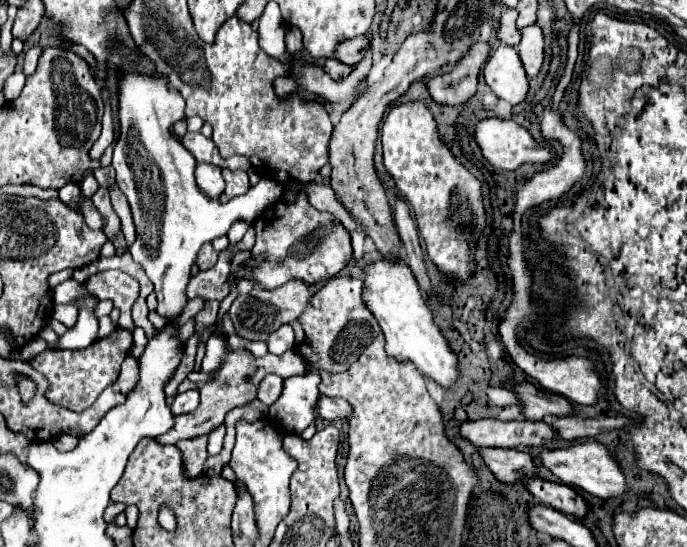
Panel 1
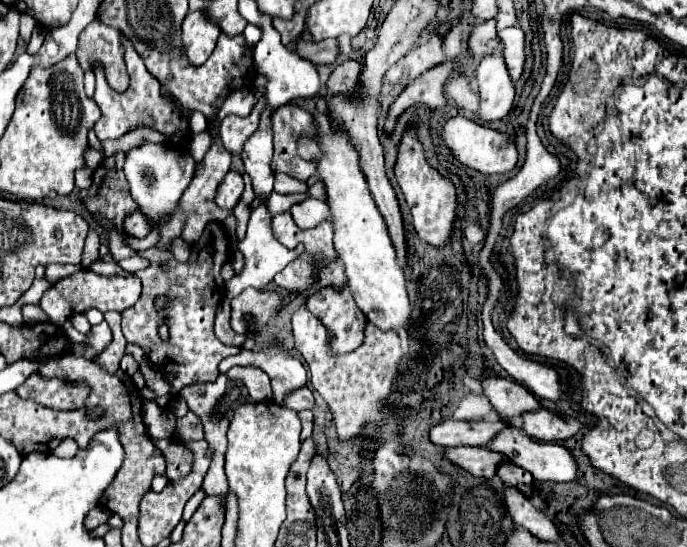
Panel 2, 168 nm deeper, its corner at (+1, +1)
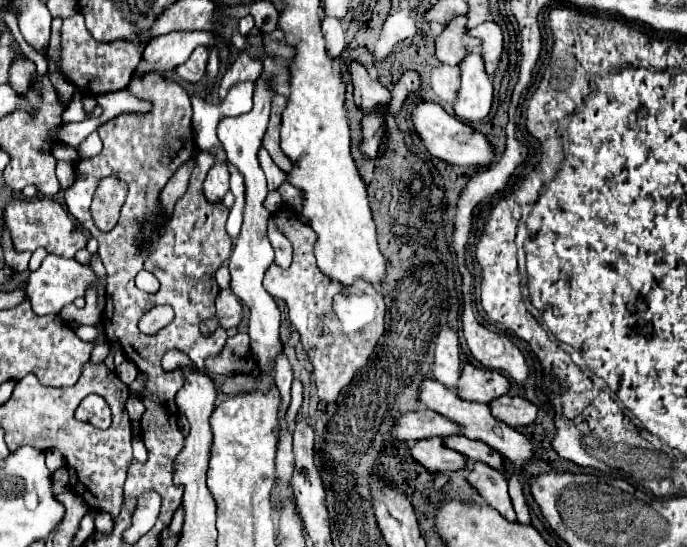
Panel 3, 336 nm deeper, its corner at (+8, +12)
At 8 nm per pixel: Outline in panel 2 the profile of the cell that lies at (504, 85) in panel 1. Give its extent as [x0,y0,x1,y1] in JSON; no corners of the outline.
[477,55,515,121]

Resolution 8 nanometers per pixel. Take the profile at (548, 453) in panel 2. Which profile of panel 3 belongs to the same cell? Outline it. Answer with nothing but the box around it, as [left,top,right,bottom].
[418,378,534,524]

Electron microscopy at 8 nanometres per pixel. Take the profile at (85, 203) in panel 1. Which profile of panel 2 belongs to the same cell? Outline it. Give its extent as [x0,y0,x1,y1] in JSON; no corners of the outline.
[81,229,99,269]

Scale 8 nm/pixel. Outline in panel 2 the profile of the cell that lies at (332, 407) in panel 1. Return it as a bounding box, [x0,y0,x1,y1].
[287,387,315,411]

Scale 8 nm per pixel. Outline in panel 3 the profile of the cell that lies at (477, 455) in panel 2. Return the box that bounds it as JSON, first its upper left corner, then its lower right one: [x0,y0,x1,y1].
[408,438,466,472]

